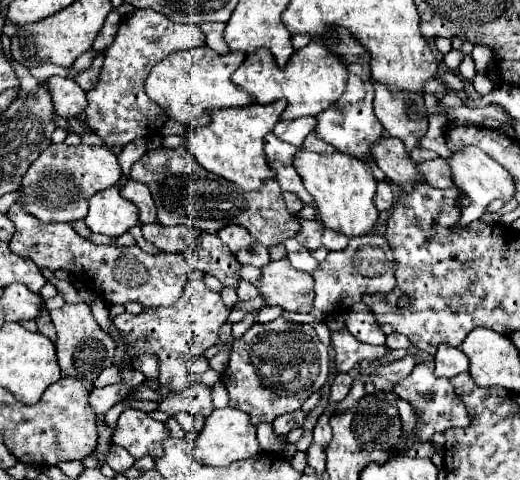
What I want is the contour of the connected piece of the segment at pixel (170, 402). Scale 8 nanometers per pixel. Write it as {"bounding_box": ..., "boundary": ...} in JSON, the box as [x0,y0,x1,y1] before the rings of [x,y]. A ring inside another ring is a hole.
{"bounding_box":[160,381,214,417],"boundary":[[[194,381],[184,393],[162,399],[160,411],[168,413],[168,415],[176,415],[180,411],[186,411],[190,415],[204,415],[204,417],[208,417],[214,411],[212,387]]]}

